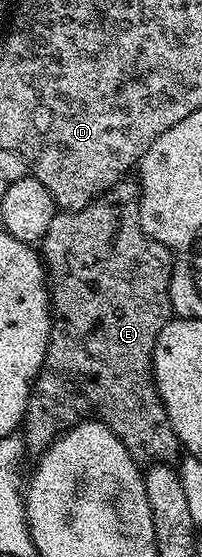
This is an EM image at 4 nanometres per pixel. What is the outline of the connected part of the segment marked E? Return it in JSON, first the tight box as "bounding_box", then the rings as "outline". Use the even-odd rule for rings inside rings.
{"bounding_box":[22,178,182,466],"outline":[[[124,178],[120,183],[113,184],[111,188],[100,193],[86,207],[77,212],[57,211],[54,219],[50,222],[50,230],[46,230],[44,239],[39,241],[38,251],[43,259],[46,269],[46,279],[50,285],[50,319],[52,325],[48,331],[48,345],[44,361],[40,367],[40,375],[32,383],[32,393],[28,399],[28,405],[24,411],[22,421],[22,435],[24,443],[29,449],[43,450],[71,430],[81,420],[91,417],[98,420],[111,430],[126,446],[126,450],[132,459],[141,466],[147,466],[157,462],[175,461],[176,451],[181,451],[182,445],[179,438],[174,434],[170,426],[170,418],[166,414],[166,406],[156,389],[156,380],[152,376],[152,355],[158,334],[173,319],[174,313],[170,302],[170,290],[172,289],[172,251],[162,246],[154,238],[150,238],[140,225],[140,202],[138,199],[138,184],[135,179]]]}

